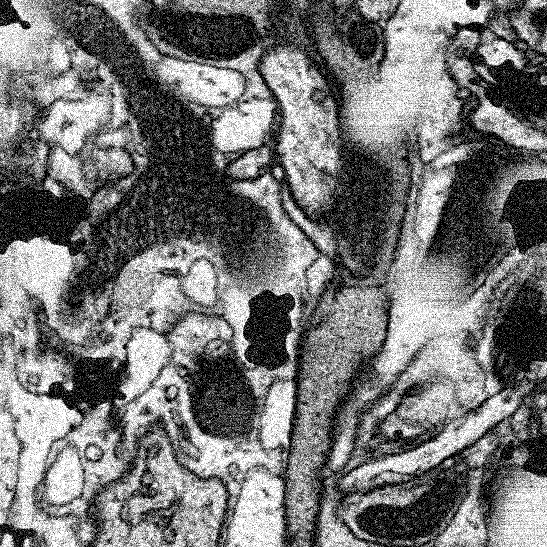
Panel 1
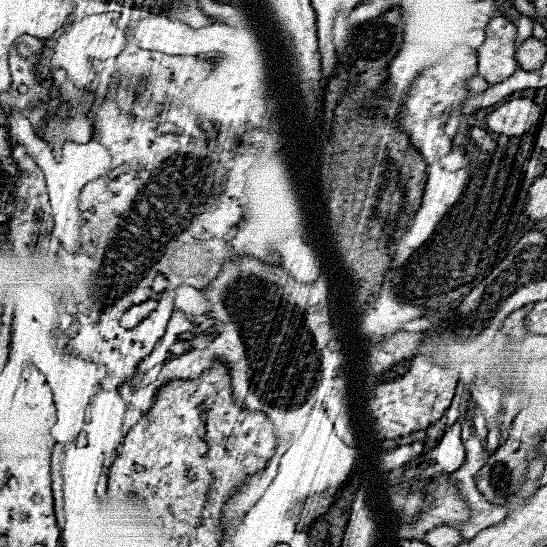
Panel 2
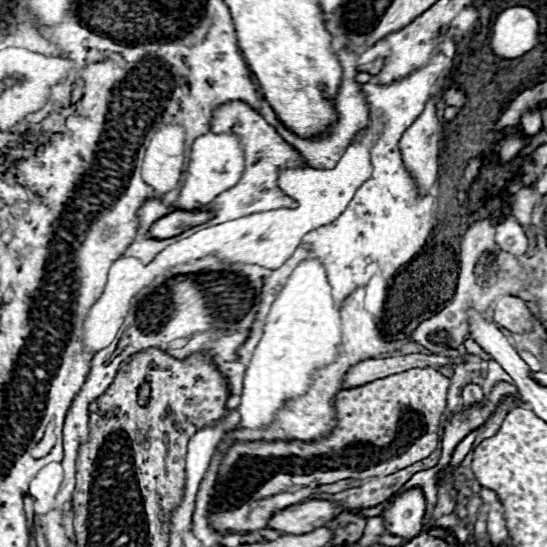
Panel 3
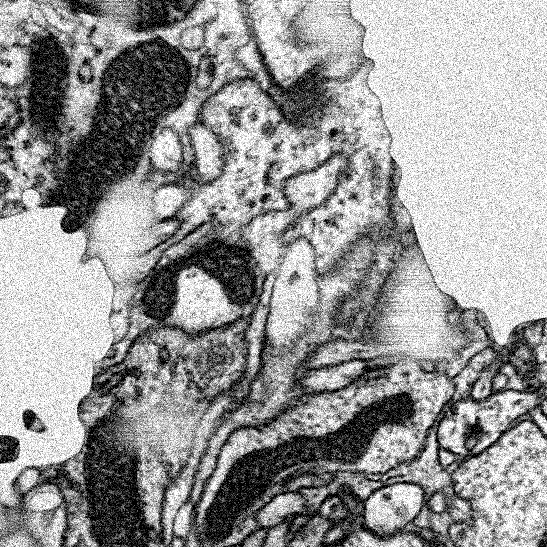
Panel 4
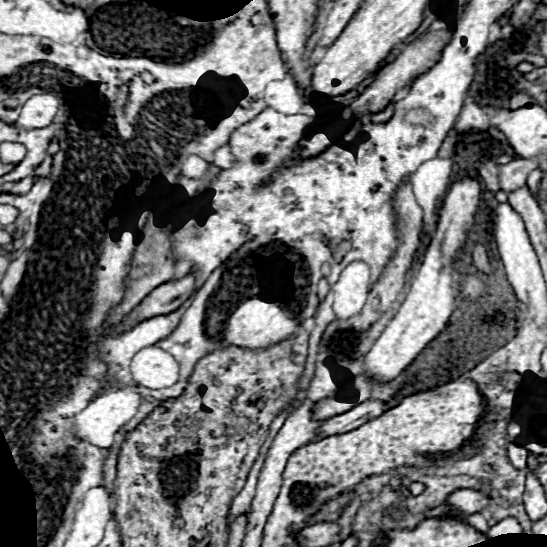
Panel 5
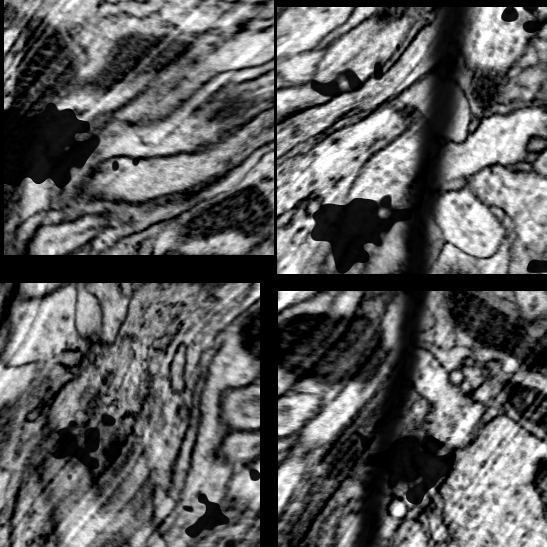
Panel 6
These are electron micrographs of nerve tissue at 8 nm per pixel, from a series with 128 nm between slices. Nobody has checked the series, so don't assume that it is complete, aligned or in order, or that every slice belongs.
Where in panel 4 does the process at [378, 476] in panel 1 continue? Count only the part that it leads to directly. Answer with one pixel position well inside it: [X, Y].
[286, 507]

